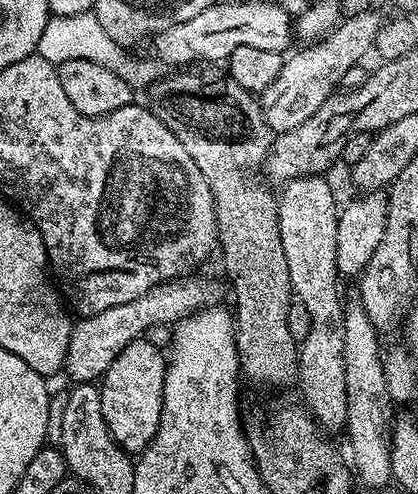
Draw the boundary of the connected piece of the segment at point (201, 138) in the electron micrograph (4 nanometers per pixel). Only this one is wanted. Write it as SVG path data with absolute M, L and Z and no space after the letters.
M183 68L178 72L171 72L171 75L168 73L150 85L151 102L149 101L149 109L157 116L157 120L161 120L161 124L165 124L165 128L169 128L169 132L173 132L173 136L177 136L177 140L181 140L182 146L185 147L185 152L189 152L190 158L193 159L193 164L197 164L197 168L201 168L201 176L205 176L205 180L211 189L211 195L215 201L215 219L219 229L217 250L220 255L223 253L223 270L231 277L231 286L235 289L235 306L233 305L235 343L239 353L239 368L242 377L246 381L248 378L249 381L256 382L259 386L287 386L290 382L292 385L297 378L299 351L296 340L289 334L288 327L288 315L290 306L293 303L293 295L291 292L291 281L289 280L289 264L285 264L285 248L281 248L281 236L279 235L279 204L272 187L266 181L260 180L258 182L255 176L258 170L260 173L264 169L267 154L271 151L273 133L263 115L260 99L252 91L241 88L241 84L237 84L237 80L233 80L222 69L220 70L219 68Z

